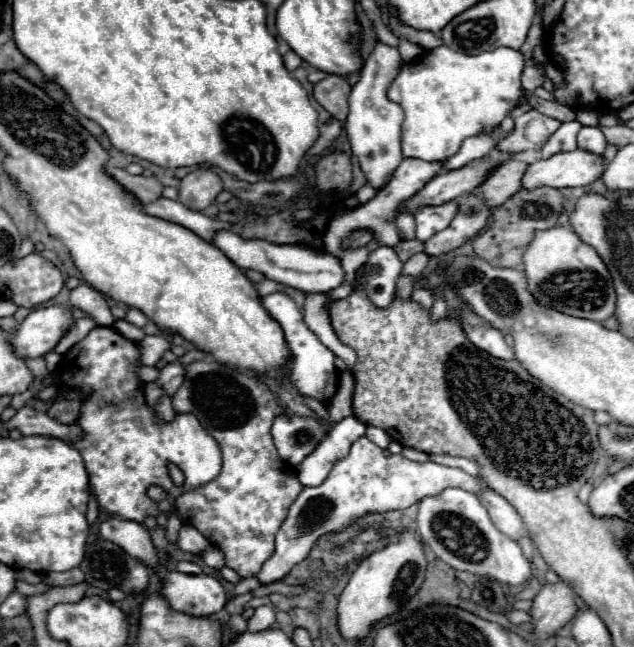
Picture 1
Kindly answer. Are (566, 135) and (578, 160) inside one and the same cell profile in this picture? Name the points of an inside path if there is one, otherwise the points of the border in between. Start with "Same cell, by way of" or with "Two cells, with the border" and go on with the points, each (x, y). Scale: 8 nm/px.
Two cells, with the border (539, 157), (549, 159), (550, 157), (552, 157), (552, 155), (557, 155), (558, 153), (563, 152), (575, 151), (577, 148)

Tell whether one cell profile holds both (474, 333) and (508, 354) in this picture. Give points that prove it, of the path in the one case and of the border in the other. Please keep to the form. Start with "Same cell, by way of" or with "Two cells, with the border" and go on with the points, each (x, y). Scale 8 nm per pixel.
Same cell, by way of (481, 343), (496, 343)

